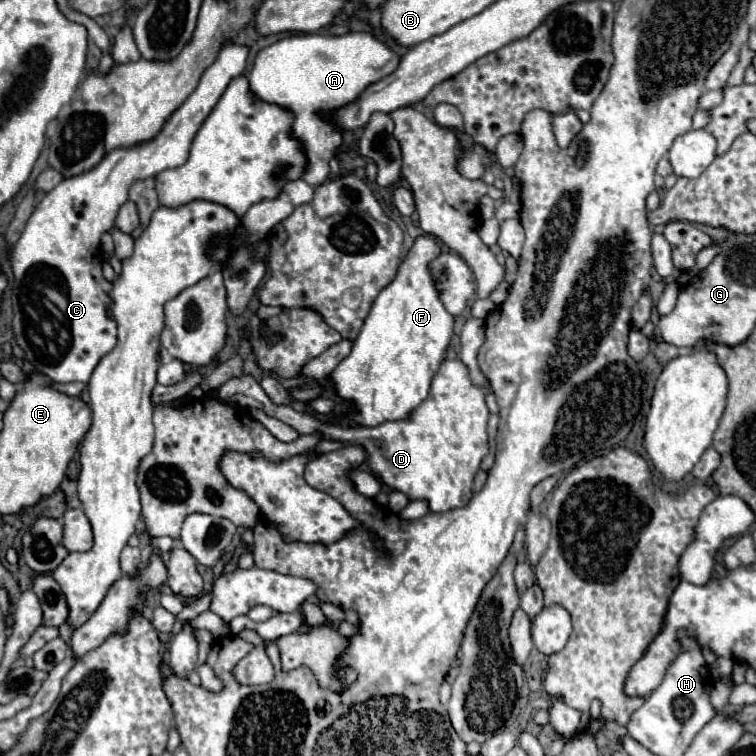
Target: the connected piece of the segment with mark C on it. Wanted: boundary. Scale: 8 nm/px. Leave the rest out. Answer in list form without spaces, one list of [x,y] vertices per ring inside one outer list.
[[[224,45],[218,59],[204,71],[196,91],[192,91],[168,117],[154,139],[130,145],[130,149],[120,147],[106,153],[96,169],[60,181],[36,205],[12,251],[12,327],[18,347],[26,353],[26,361],[50,381],[88,383],[98,361],[114,349],[116,325],[106,313],[112,283],[102,275],[100,237],[114,225],[116,213],[120,205],[128,201],[128,187],[134,181],[184,165],[204,119],[214,109],[228,83],[244,75],[248,53],[250,49],[246,45]]]

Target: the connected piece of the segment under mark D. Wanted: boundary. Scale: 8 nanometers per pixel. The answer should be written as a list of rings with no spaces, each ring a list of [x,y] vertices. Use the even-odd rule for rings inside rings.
[[[444,359],[432,379],[430,395],[412,411],[408,419],[386,421],[378,427],[344,427],[324,425],[322,421],[298,413],[288,405],[276,405],[262,391],[252,375],[240,375],[228,379],[218,389],[218,399],[238,407],[256,407],[276,417],[298,433],[322,431],[324,439],[340,439],[344,443],[362,445],[368,453],[370,469],[382,479],[384,485],[402,491],[408,499],[428,499],[430,511],[444,513],[456,507],[464,507],[472,497],[472,479],[480,469],[480,461],[488,453],[488,407],[484,391],[470,381],[468,367],[460,359]]]

